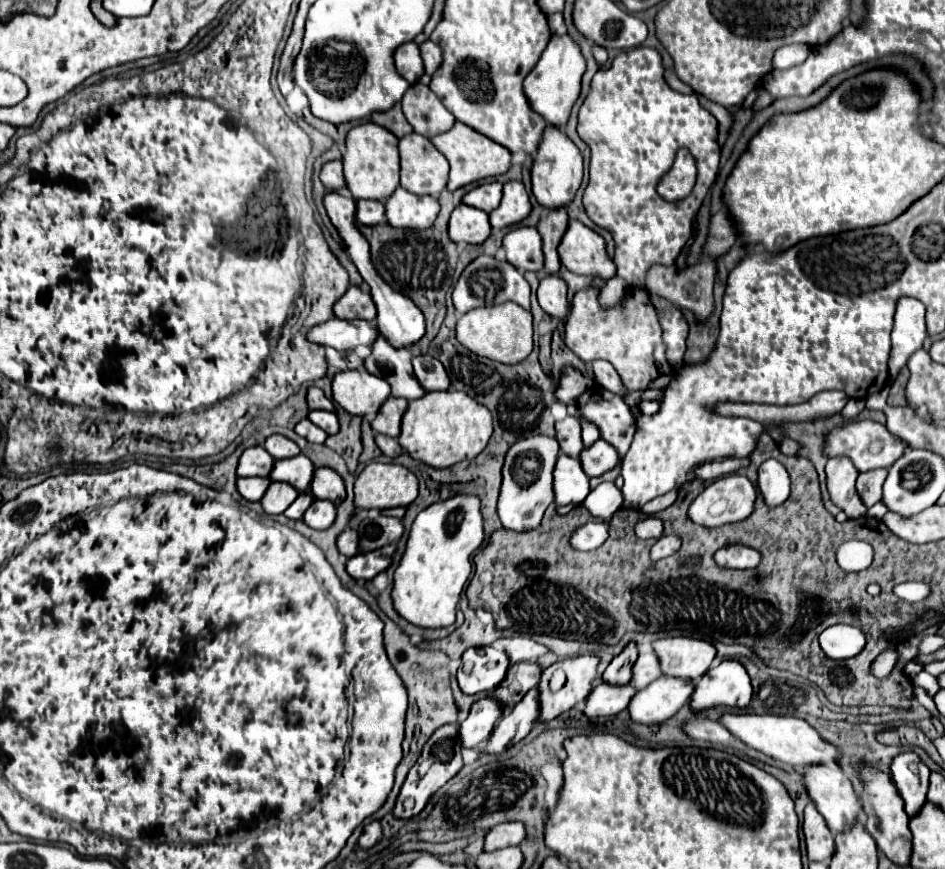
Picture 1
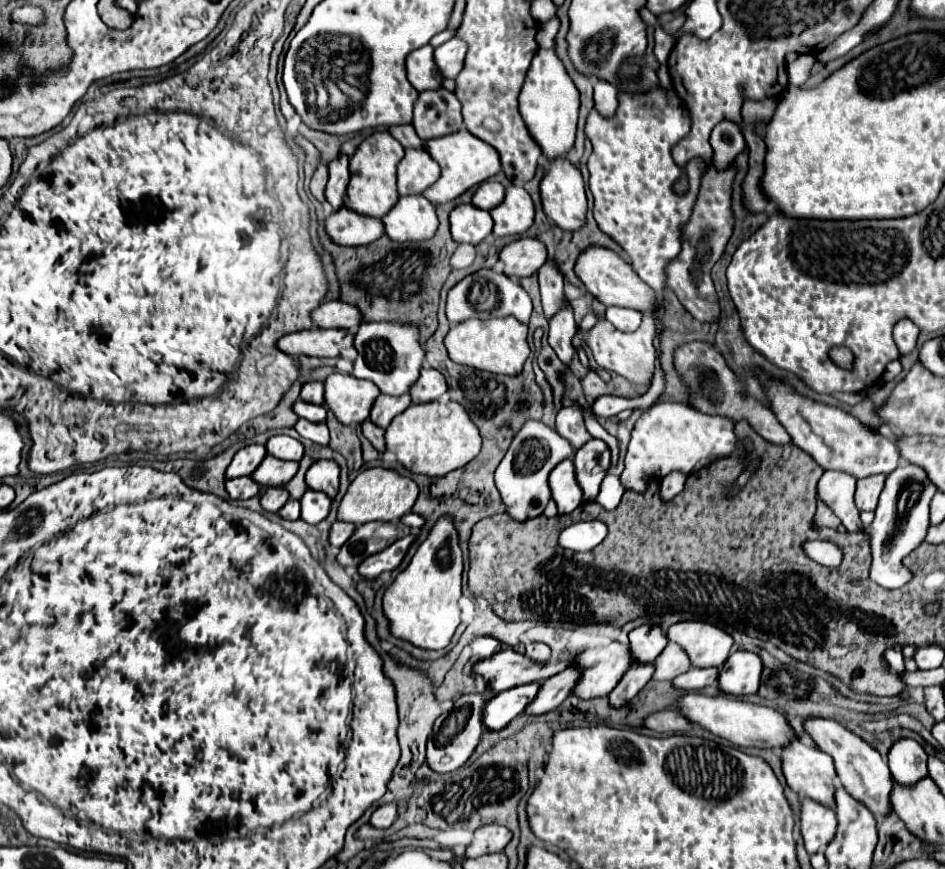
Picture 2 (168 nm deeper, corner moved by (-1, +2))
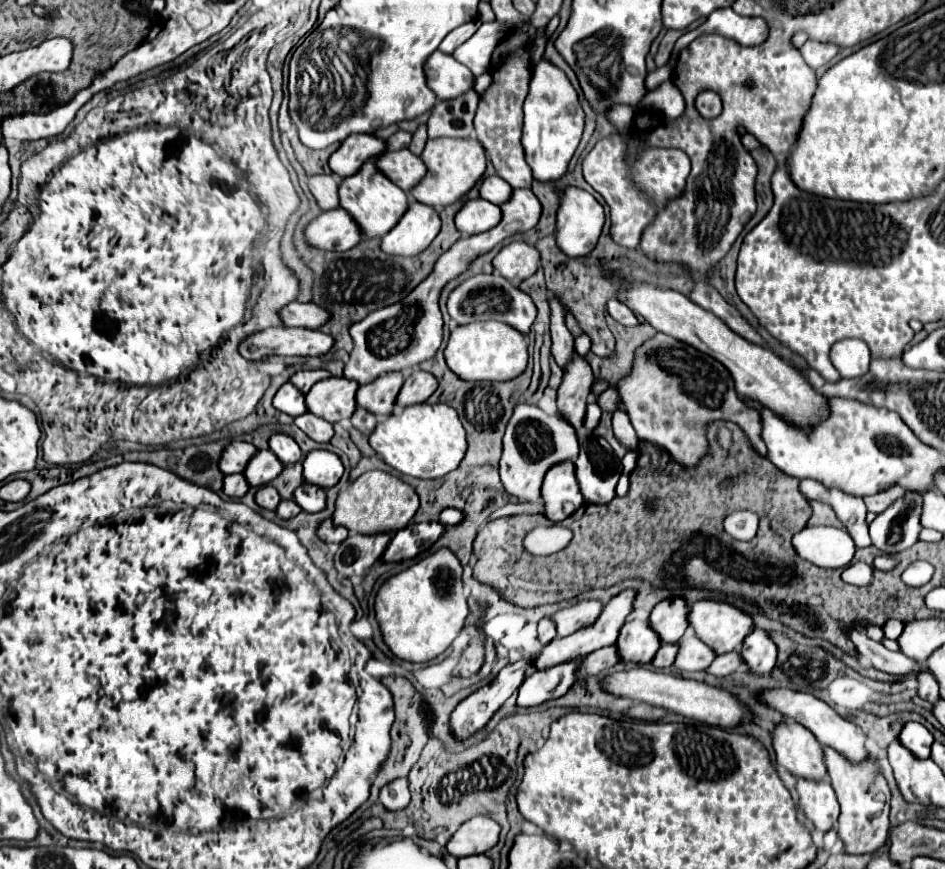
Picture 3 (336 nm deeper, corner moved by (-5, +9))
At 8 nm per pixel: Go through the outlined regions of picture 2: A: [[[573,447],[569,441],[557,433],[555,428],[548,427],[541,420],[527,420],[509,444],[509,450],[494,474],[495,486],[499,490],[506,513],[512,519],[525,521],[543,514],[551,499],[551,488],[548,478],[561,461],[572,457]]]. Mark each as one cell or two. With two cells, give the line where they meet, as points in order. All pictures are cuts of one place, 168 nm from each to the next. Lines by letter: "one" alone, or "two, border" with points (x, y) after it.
A: one

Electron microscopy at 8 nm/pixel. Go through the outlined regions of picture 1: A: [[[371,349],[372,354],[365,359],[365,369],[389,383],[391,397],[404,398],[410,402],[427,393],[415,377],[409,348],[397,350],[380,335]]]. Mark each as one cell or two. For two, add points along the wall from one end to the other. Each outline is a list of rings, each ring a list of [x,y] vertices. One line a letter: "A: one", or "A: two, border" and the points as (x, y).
A: one

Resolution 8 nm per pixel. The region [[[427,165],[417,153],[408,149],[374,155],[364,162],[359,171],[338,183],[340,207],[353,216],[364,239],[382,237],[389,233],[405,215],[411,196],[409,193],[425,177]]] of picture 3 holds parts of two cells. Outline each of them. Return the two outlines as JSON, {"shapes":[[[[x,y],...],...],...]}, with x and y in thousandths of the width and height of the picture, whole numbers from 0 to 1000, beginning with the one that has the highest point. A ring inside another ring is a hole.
{"shapes":[[[[410,171],[400,183],[399,192],[412,208],[432,223],[452,199],[452,190],[444,178],[432,171]]],[[[404,177],[394,180],[385,186],[377,200],[359,207],[358,211],[360,238],[374,249],[385,275],[403,274],[411,269],[412,265],[421,258],[424,249],[429,247],[435,231],[432,222],[412,208],[412,205],[400,194],[399,186],[403,180]]]]}

